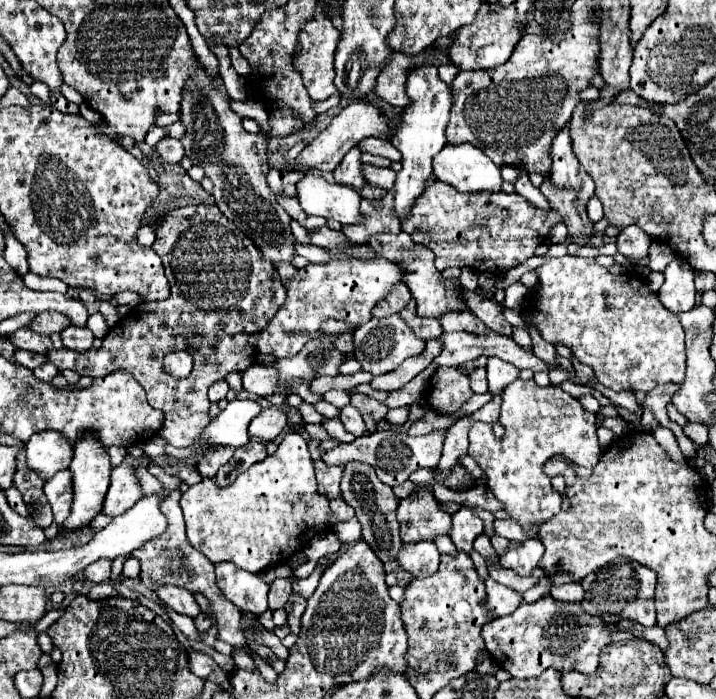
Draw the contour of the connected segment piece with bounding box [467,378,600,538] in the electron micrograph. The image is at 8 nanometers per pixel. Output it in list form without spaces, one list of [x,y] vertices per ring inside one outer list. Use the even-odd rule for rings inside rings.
[[[515,380],[503,390],[503,408],[501,408],[501,426],[505,428],[505,434],[497,438],[489,424],[475,422],[469,430],[469,450],[467,454],[481,466],[481,470],[487,474],[487,488],[491,490],[501,504],[503,510],[509,514],[513,522],[517,522],[527,538],[537,538],[537,530],[541,524],[551,520],[561,510],[561,496],[553,490],[549,478],[543,474],[543,464],[553,458],[555,454],[563,454],[575,464],[581,467],[594,468],[600,460],[600,445],[597,431],[597,416],[593,412],[587,412],[579,400],[565,394],[559,386],[537,386],[535,380]]]

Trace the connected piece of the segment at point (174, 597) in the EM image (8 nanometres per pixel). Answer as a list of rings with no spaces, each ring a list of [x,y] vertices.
[[[161,586],[157,590],[157,596],[165,604],[169,604],[175,612],[185,614],[189,618],[195,618],[201,612],[195,596],[191,592],[187,592],[187,590],[183,590],[183,588],[179,588],[179,586]]]

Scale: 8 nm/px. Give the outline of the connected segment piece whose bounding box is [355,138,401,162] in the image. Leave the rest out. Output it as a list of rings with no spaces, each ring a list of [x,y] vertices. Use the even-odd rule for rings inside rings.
[[[365,138],[361,142],[355,144],[361,152],[369,152],[373,156],[383,156],[383,158],[389,158],[393,162],[399,162],[401,160],[401,154],[395,150],[395,146],[391,146],[391,142],[385,138]]]

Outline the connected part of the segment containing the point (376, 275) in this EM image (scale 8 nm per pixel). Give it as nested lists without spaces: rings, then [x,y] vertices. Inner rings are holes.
[[[375,258],[375,260],[331,260],[327,264],[309,264],[309,268],[297,270],[297,276],[301,280],[291,280],[287,282],[287,298],[275,318],[269,320],[269,324],[257,332],[251,334],[249,344],[259,352],[259,354],[269,354],[275,360],[295,356],[307,340],[313,336],[321,334],[321,324],[327,318],[333,320],[343,320],[349,322],[353,328],[345,330],[343,334],[333,334],[333,346],[347,354],[353,356],[355,344],[353,344],[353,330],[361,324],[365,324],[371,318],[371,308],[387,296],[391,286],[395,282],[401,282],[403,270],[395,266],[393,262],[385,258]],[[289,332],[301,332],[299,336],[289,336]]]

